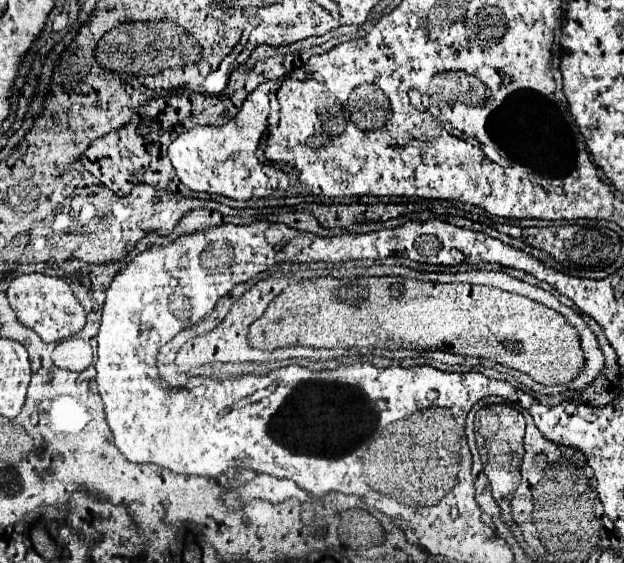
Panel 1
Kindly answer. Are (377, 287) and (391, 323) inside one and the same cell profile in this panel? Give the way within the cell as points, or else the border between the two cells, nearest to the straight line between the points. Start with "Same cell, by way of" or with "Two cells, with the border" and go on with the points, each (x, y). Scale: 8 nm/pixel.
Same cell, by way of (374, 306)

